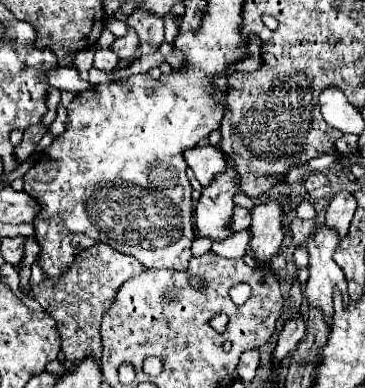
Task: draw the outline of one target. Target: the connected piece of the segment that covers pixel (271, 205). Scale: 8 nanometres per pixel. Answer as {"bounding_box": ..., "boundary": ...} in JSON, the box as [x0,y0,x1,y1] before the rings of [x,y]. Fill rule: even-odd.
{"bounding_box":[250,199,282,265],"boundary":[[[268,199],[250,209],[250,251],[260,265],[268,263],[282,245],[282,207],[276,199]]]}

